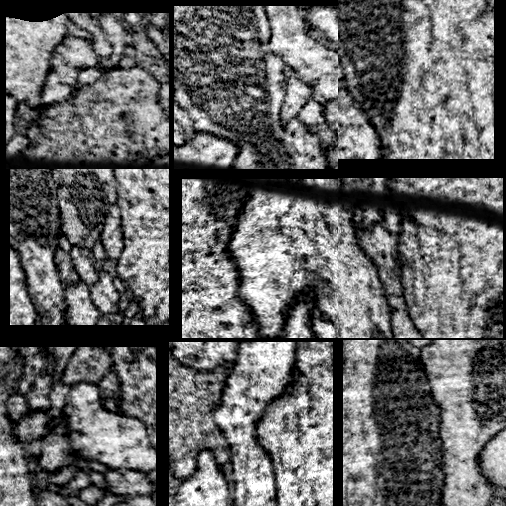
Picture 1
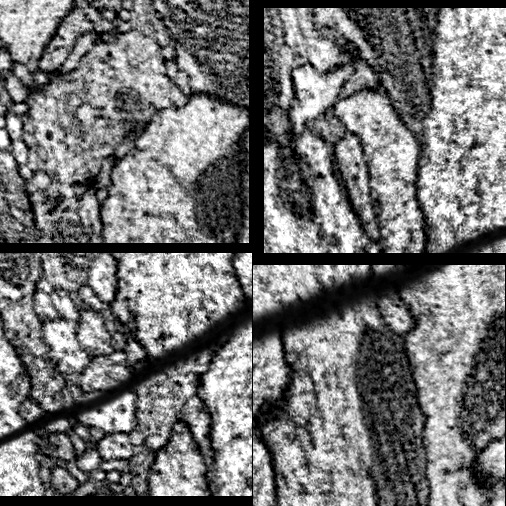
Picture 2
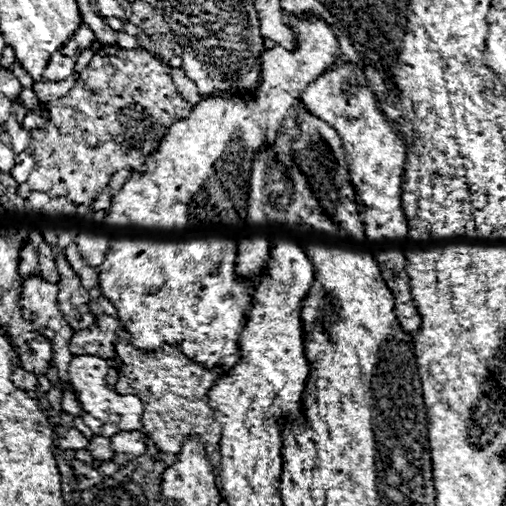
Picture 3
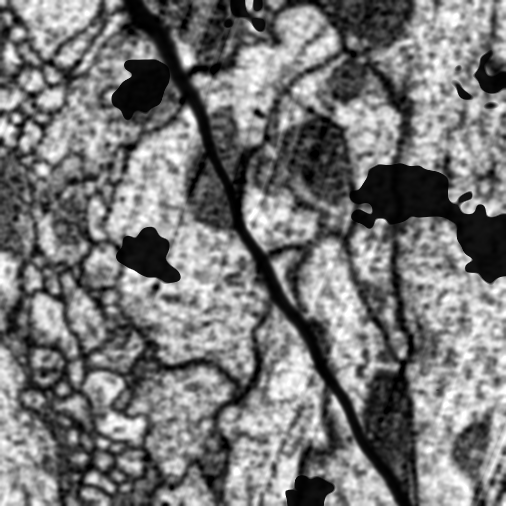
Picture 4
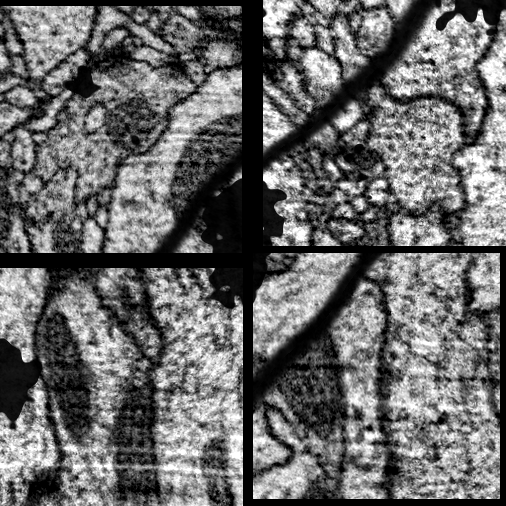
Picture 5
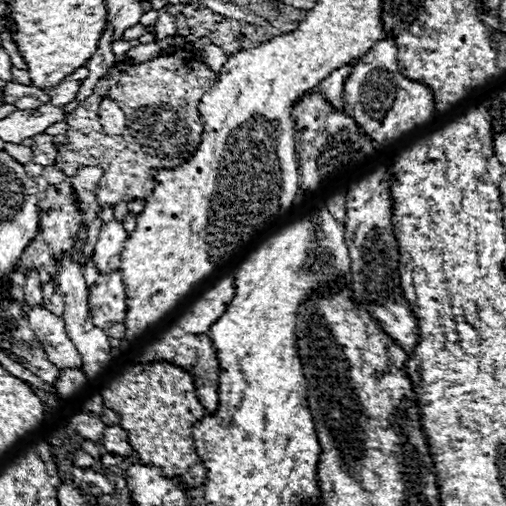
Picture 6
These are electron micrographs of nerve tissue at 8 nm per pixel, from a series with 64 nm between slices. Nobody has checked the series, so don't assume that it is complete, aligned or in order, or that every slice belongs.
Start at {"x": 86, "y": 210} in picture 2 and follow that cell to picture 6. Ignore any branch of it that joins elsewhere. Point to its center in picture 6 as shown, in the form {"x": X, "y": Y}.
{"x": 108, "y": 254}

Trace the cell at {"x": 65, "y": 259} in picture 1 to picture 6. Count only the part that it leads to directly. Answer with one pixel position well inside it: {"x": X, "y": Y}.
{"x": 34, "y": 292}

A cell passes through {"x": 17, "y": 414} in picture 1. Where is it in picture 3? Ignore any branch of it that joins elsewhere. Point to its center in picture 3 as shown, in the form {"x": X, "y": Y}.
{"x": 26, "y": 381}

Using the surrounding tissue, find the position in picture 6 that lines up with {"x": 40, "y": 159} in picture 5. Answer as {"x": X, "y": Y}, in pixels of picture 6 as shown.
{"x": 58, "y": 156}

